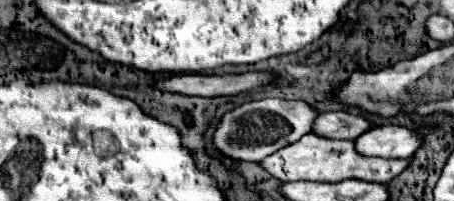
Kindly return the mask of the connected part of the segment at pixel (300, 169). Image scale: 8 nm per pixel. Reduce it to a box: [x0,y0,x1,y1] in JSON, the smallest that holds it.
[259,133,411,183]

